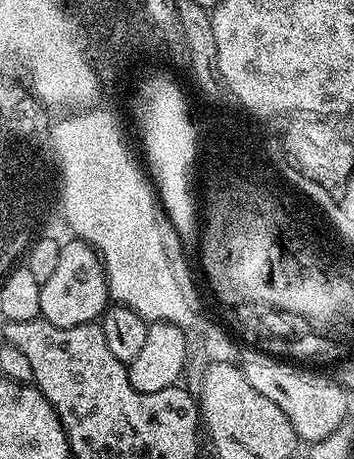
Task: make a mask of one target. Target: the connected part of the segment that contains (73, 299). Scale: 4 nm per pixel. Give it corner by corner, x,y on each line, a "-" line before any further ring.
75,239
65,240
60,247
58,267
40,287
40,317
54,327
78,327
93,324
108,308
108,280
104,264
90,245

